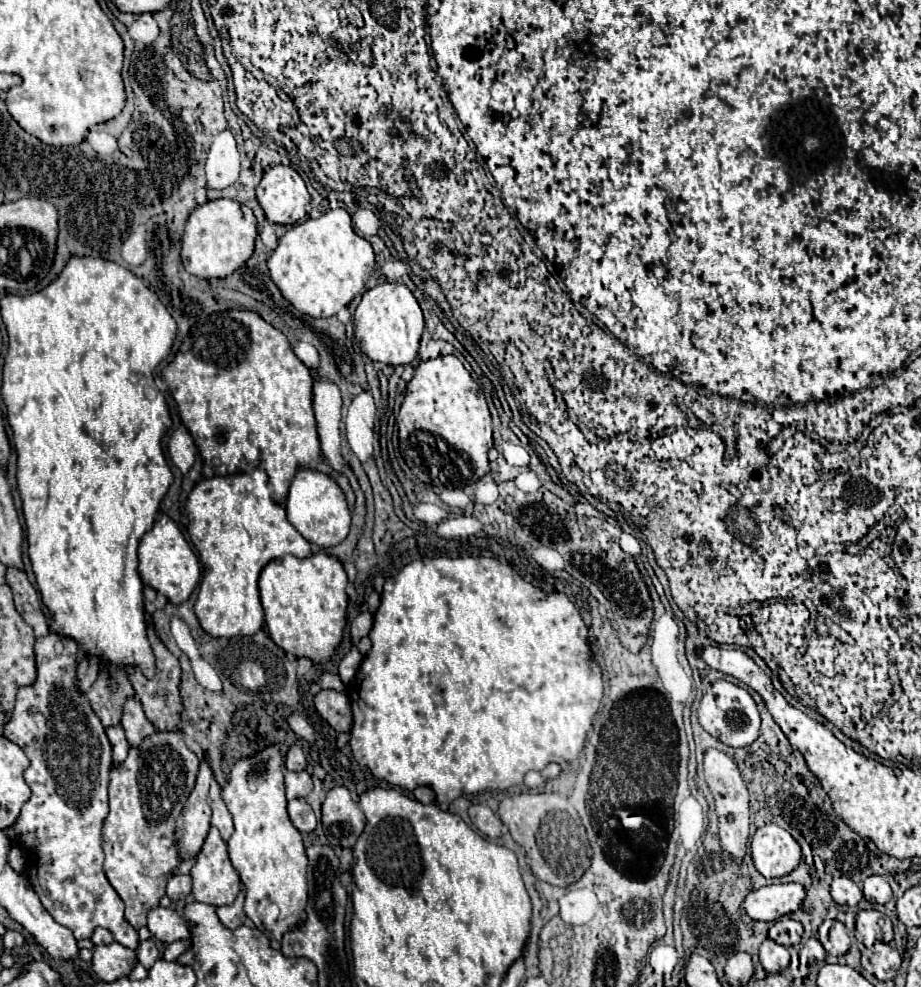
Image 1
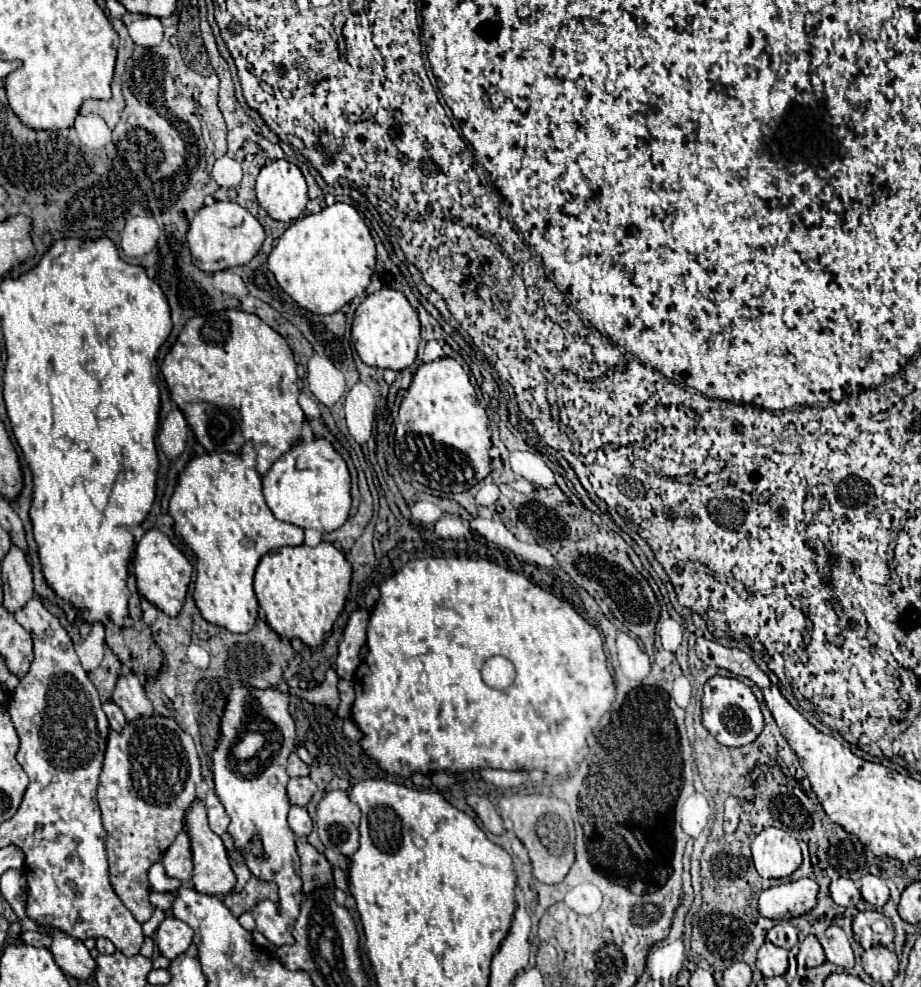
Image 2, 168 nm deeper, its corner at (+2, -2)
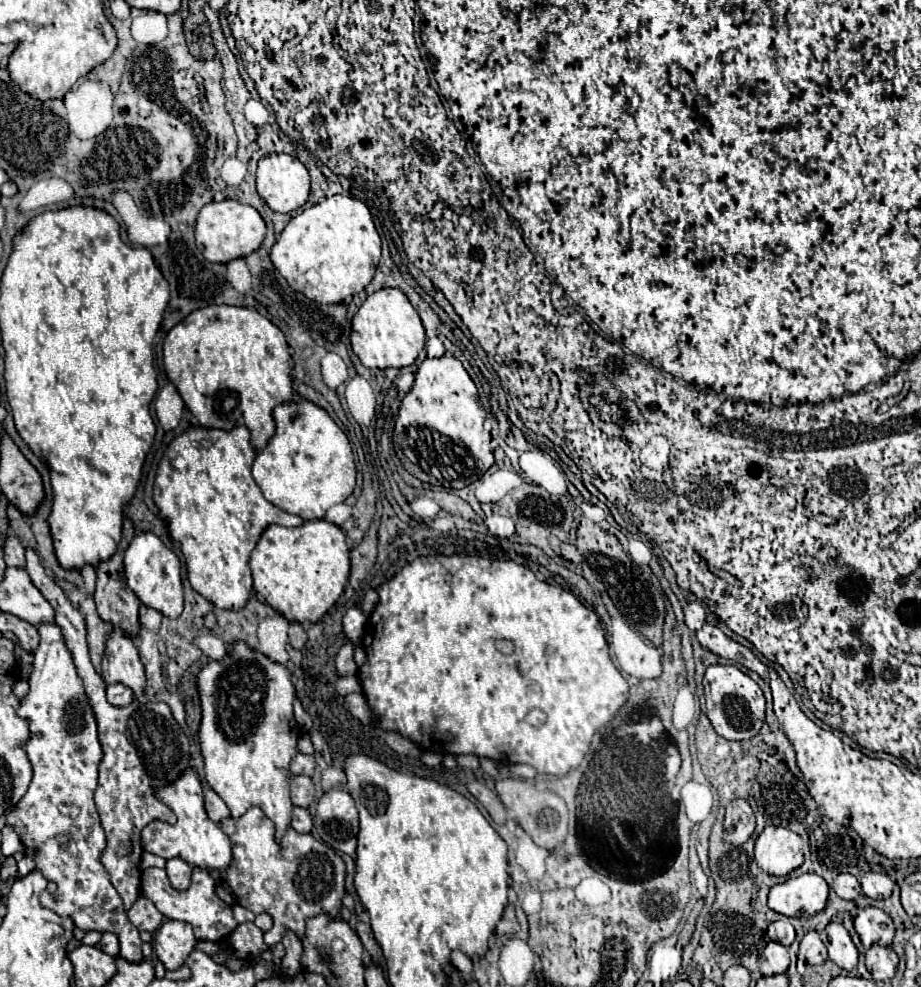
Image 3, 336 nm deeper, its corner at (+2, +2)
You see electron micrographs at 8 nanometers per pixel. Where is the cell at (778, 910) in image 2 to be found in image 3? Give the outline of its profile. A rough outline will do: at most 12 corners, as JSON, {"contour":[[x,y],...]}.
{"contour":[[805,873],[769,891],[769,907],[787,917],[825,909],[829,885]]}

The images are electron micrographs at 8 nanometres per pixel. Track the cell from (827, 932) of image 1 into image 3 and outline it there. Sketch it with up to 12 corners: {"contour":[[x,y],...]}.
{"contour":[[841,923],[823,931],[829,959],[845,971],[857,967],[857,947]]}

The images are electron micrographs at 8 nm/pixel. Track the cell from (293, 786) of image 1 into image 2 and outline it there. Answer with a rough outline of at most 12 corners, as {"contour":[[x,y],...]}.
{"contour":[[309,777],[289,779],[291,805],[307,805],[315,793]]}

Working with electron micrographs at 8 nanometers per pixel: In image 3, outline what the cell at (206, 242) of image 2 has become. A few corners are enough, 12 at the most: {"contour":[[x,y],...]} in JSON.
{"contour":[[207,203],[195,225],[205,259],[247,257],[265,239],[255,207]]}

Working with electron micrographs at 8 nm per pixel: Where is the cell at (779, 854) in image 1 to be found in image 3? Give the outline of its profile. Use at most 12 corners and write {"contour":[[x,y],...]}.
{"contour":[[765,827],[757,865],[785,877],[803,863],[803,841],[785,827]]}

